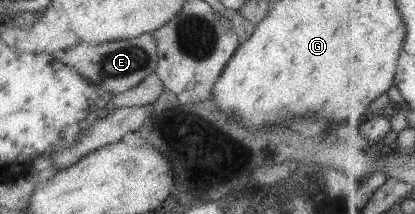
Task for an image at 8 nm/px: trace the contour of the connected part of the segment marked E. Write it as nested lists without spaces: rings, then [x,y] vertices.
[[[151,34],[138,35],[134,38],[105,42],[99,45],[79,43],[75,47],[57,50],[50,54],[57,61],[73,67],[75,73],[87,77],[87,81],[105,89],[107,93],[111,93],[113,96],[135,87],[149,73],[153,73],[157,65],[155,39],[151,37]]]

